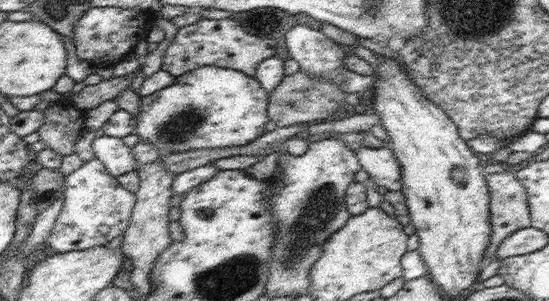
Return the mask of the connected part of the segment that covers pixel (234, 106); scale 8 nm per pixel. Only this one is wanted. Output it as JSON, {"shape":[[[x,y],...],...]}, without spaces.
{"shape":[[[204,65],[147,96],[140,96],[136,134],[153,143],[162,156],[189,149],[247,145],[265,132],[269,94],[255,76],[231,68]]]}

